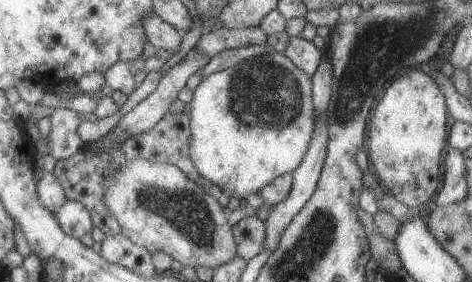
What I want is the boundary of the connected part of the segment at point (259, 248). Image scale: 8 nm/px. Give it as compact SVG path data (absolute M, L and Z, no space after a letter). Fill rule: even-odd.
M251 216L231 227L237 247L237 256L247 262L265 249L266 225L258 217Z

